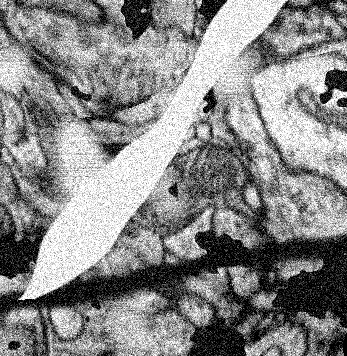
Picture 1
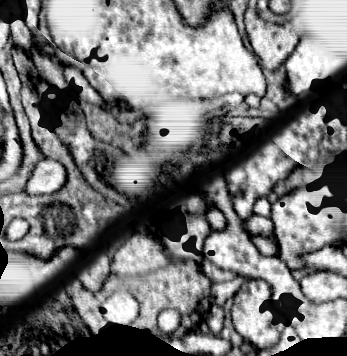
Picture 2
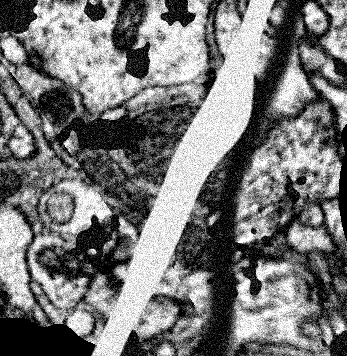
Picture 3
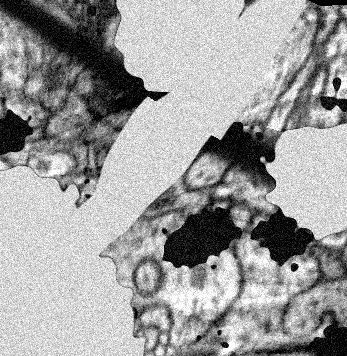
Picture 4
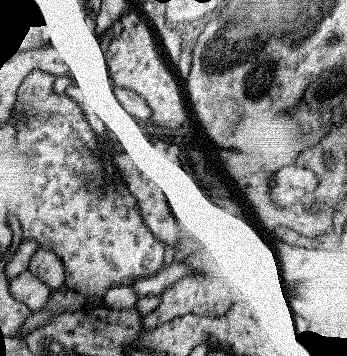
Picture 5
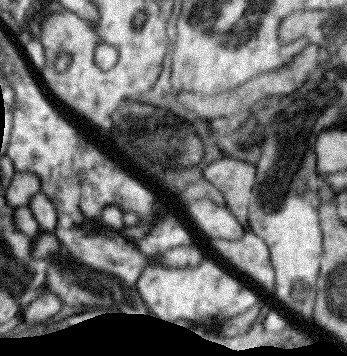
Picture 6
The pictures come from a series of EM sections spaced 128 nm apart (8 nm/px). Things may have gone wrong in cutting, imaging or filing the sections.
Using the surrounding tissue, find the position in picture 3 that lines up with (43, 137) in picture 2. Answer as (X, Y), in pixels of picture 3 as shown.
(0, 101)

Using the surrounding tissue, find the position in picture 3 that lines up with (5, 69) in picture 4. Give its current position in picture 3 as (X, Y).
(29, 122)

